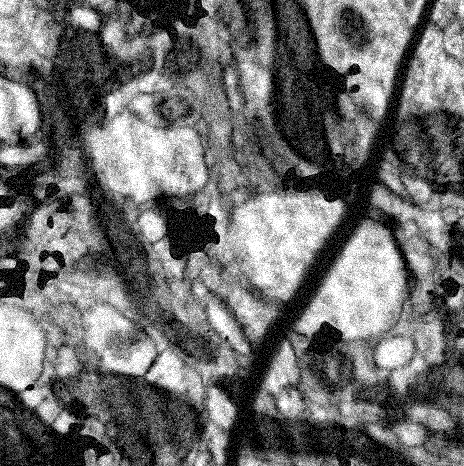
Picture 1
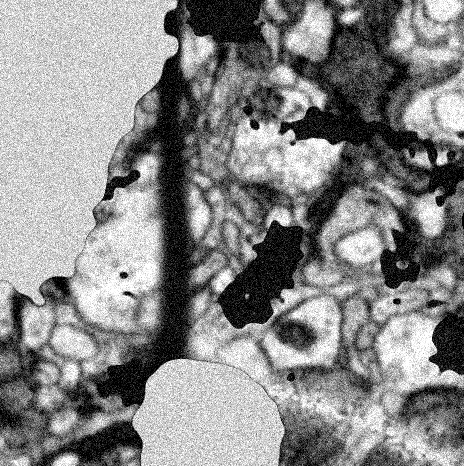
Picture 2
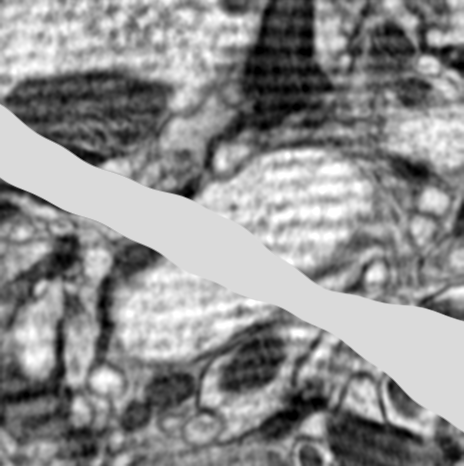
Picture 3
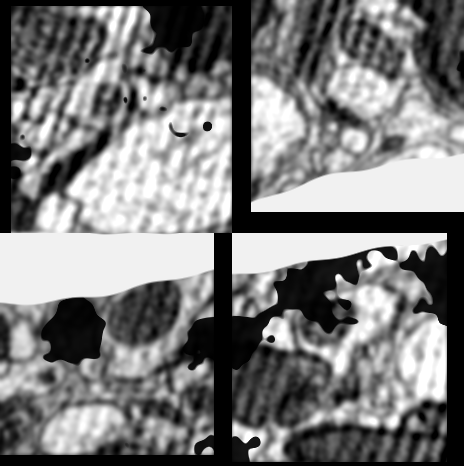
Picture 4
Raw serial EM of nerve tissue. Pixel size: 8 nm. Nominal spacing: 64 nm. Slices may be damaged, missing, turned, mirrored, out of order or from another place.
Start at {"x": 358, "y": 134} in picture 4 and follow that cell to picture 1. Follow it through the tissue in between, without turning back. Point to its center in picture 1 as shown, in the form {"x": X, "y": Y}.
{"x": 152, "y": 224}

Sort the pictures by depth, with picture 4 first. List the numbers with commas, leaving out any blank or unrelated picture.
4, 3, 2, 1

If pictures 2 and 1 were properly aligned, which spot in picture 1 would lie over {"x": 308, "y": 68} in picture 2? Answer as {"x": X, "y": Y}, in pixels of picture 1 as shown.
{"x": 123, "y": 73}

